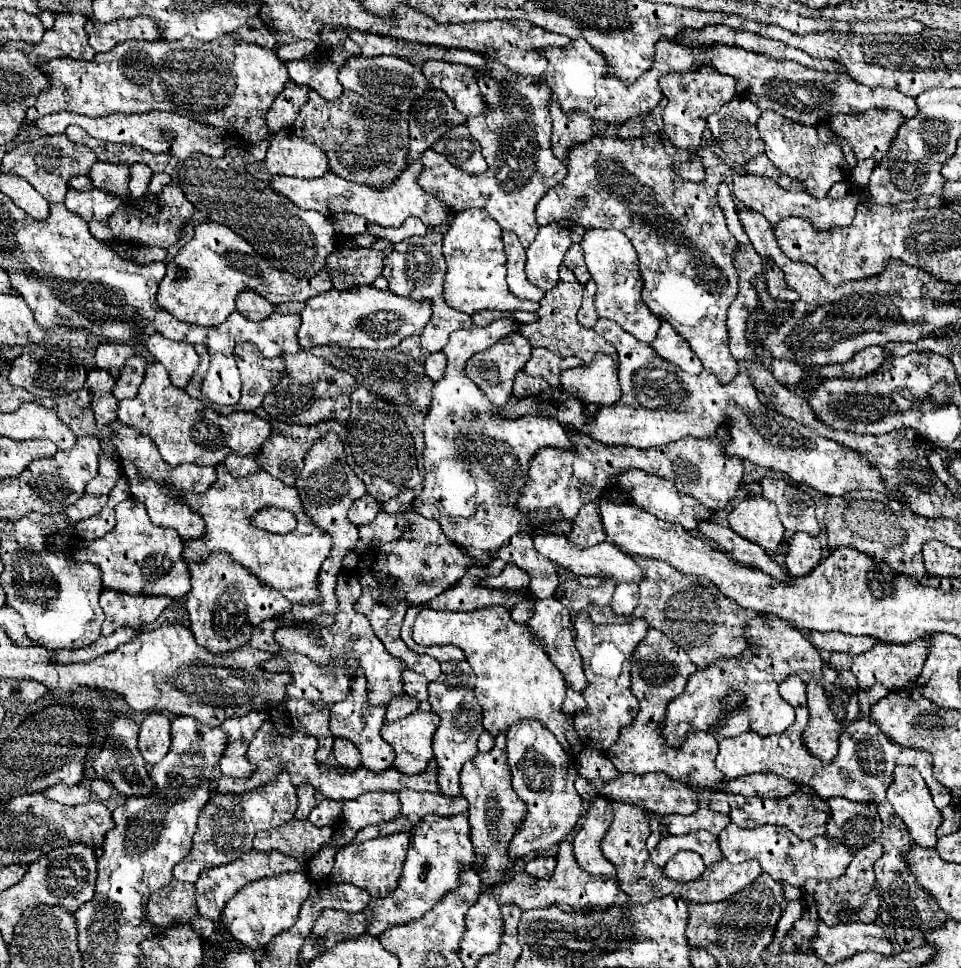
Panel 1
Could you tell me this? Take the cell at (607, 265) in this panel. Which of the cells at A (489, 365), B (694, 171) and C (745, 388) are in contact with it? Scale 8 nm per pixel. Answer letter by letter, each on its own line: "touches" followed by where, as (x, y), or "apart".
A: apart
B: apart
C: touches (625, 331)

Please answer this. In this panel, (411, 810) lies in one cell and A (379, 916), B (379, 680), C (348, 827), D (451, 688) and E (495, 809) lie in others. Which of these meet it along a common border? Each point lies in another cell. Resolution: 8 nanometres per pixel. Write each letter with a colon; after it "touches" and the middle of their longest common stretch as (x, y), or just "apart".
A: touches (449, 815)
B: apart
C: touches (400, 804)
D: touches (449, 795)
E: touches (466, 799)

